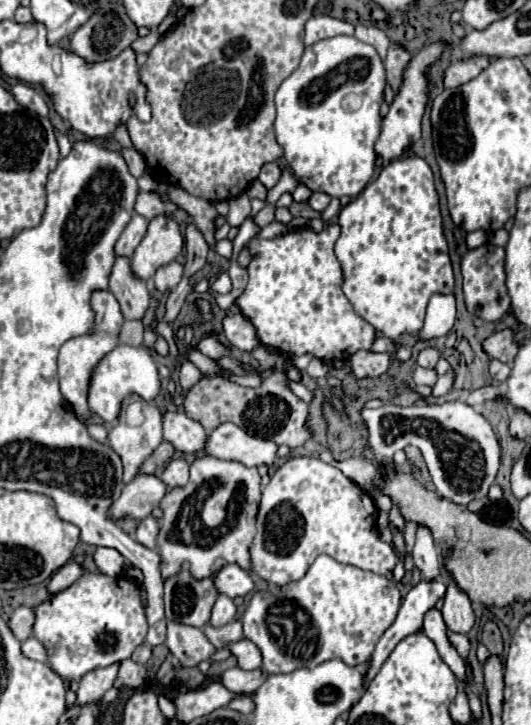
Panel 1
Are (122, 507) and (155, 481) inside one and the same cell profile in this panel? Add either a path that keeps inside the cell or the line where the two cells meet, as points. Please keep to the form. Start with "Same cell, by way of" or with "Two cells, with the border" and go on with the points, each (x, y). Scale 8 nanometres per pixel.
Same cell, by way of (136, 491)

